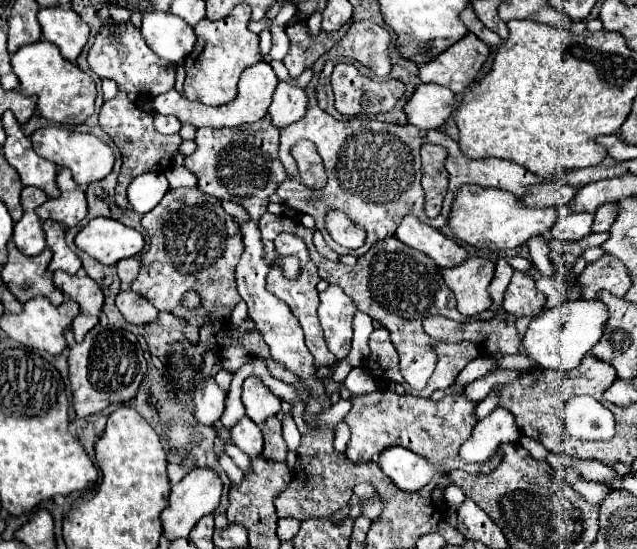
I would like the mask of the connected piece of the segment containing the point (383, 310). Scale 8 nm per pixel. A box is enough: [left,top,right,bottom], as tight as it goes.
[259,213,493,391]

